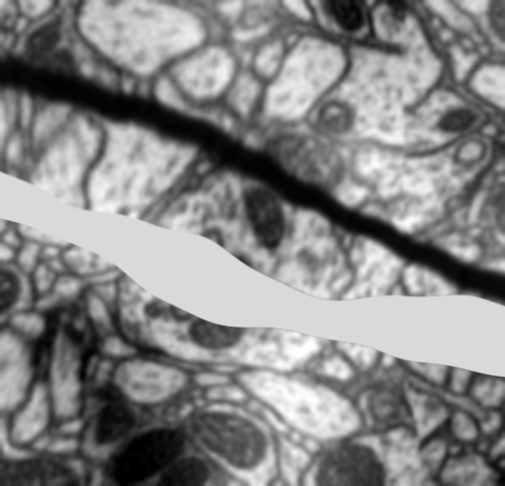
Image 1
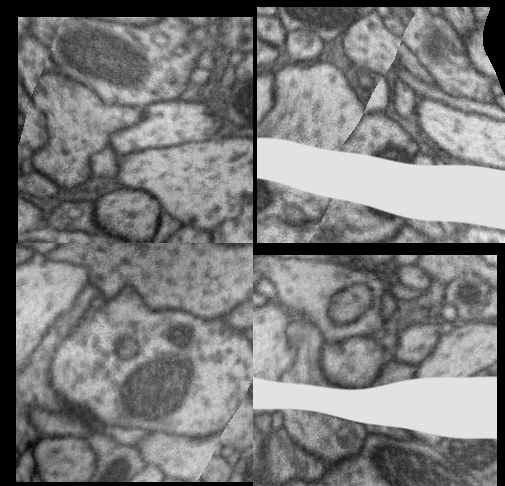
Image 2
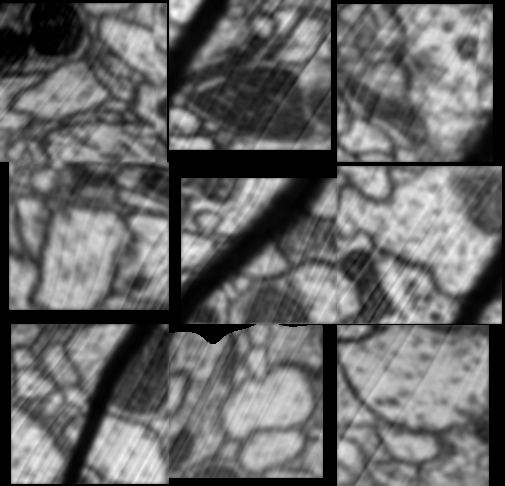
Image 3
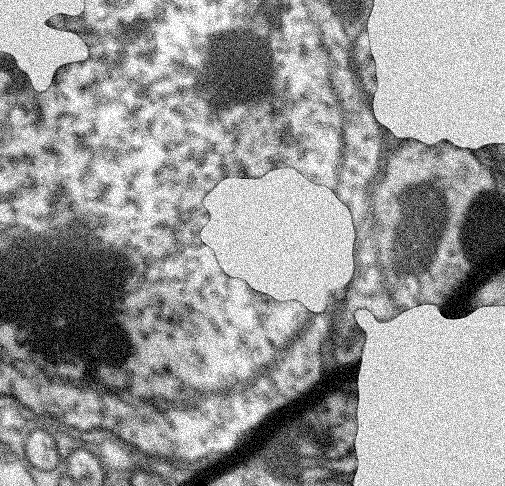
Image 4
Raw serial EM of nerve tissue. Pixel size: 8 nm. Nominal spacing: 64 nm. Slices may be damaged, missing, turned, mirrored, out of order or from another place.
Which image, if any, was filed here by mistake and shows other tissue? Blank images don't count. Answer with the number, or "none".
4

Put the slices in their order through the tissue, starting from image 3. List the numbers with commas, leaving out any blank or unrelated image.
3, 1, 2

